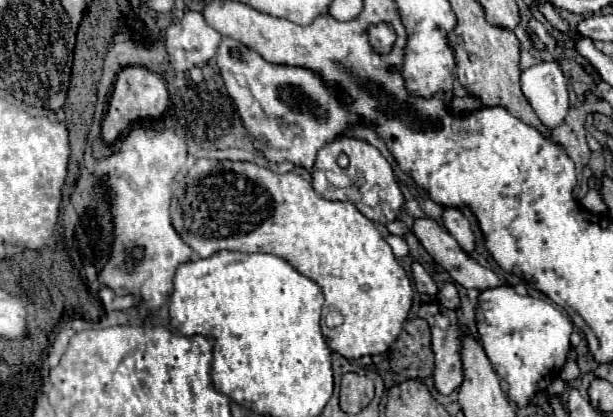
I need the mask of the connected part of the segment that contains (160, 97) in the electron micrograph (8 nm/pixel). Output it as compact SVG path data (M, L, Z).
M125 67L113 87L113 95L111 95L111 103L109 103L109 111L103 119L103 141L107 145L111 145L113 141L119 139L119 135L137 121L149 121L149 119L159 119L169 103L169 93L165 87L163 77L159 77L157 73L145 69L145 67Z

